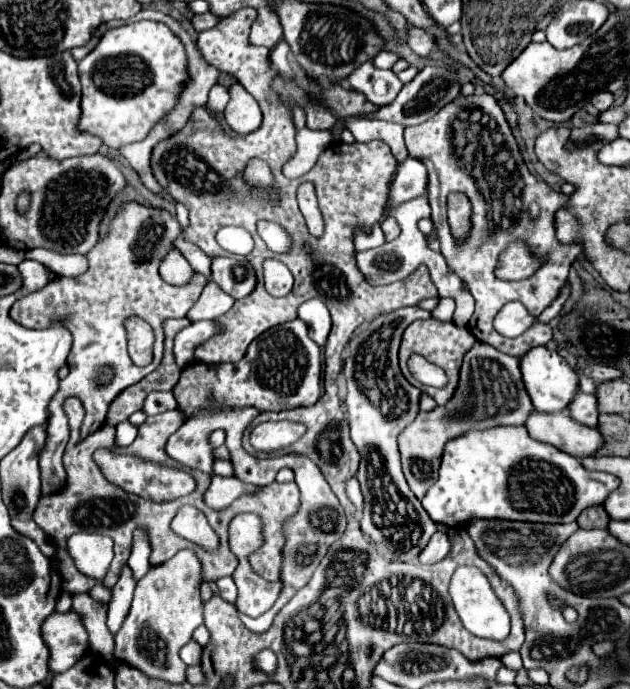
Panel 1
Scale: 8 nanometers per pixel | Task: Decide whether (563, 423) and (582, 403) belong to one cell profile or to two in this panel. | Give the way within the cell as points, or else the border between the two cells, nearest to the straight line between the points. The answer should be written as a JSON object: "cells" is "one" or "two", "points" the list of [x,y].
{"cells":"two","points":[[566,411],[569,413],[569,416],[573,418],[573,420],[576,420],[577,422],[584,424],[585,426],[597,427]]}

